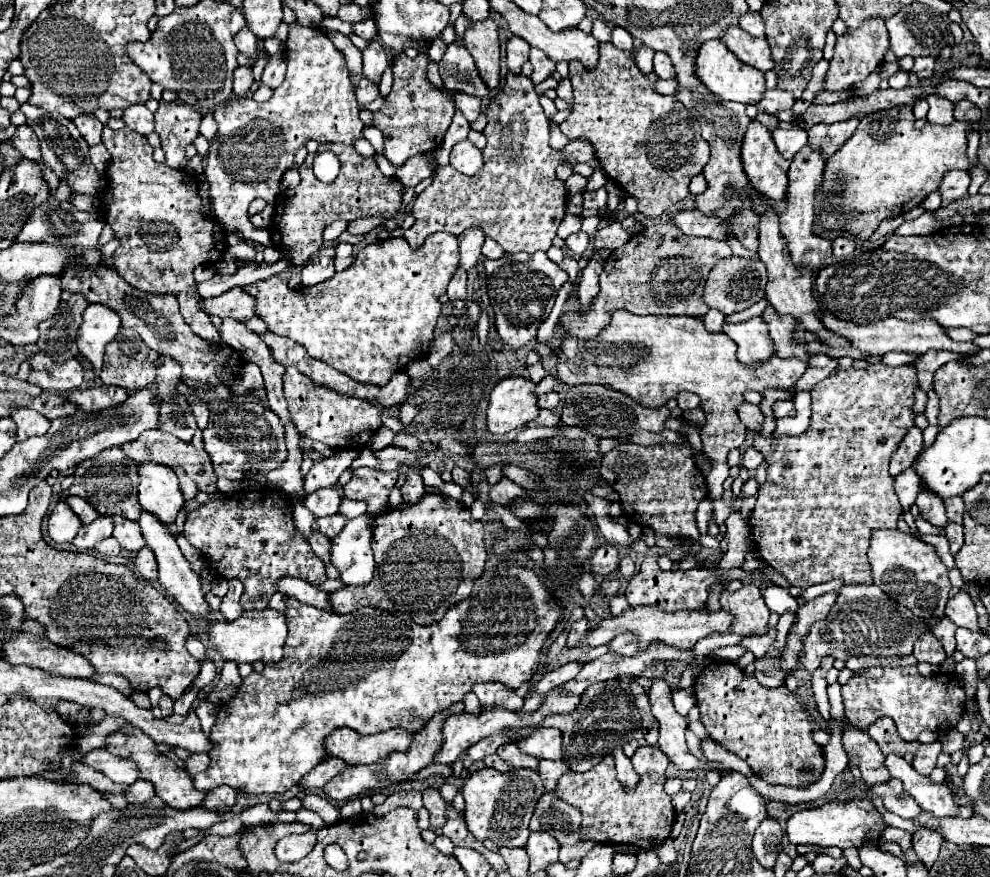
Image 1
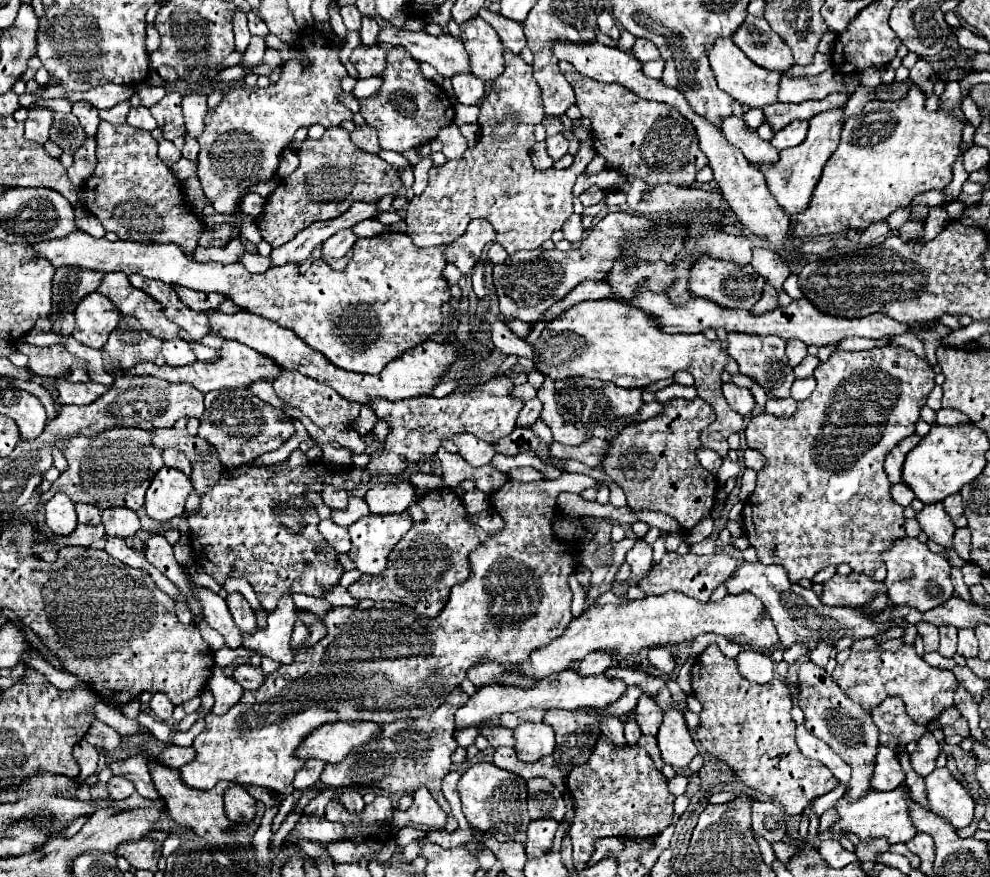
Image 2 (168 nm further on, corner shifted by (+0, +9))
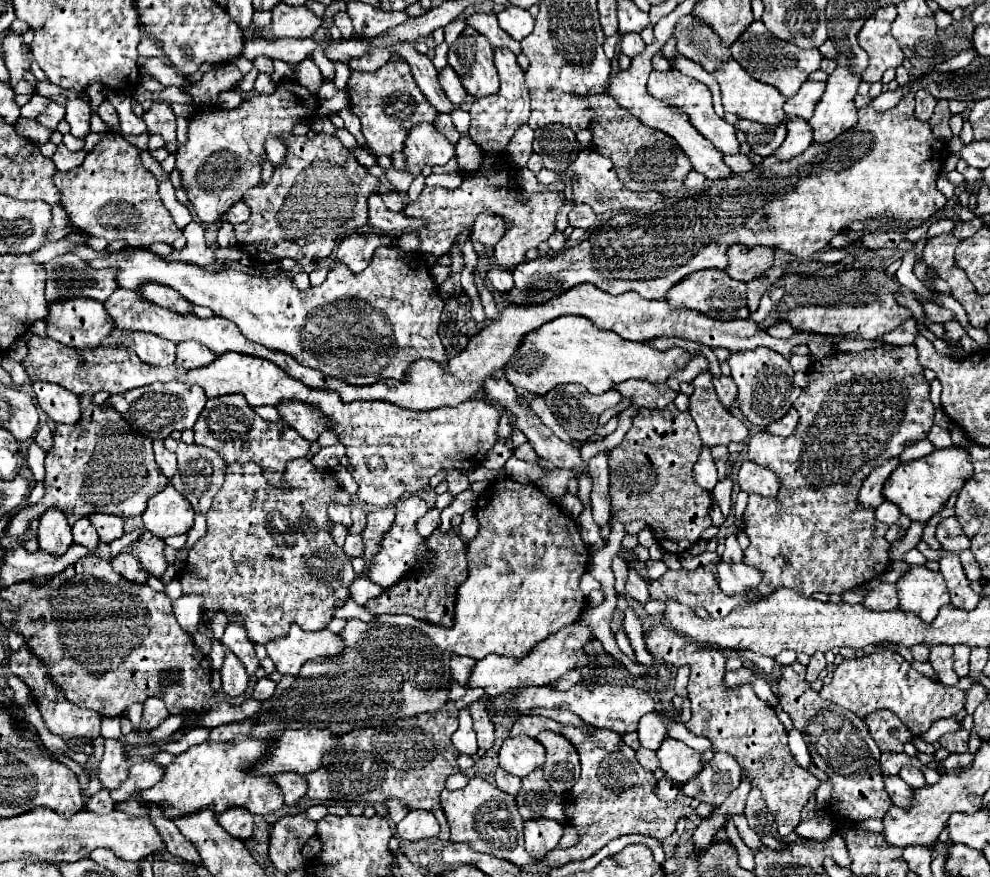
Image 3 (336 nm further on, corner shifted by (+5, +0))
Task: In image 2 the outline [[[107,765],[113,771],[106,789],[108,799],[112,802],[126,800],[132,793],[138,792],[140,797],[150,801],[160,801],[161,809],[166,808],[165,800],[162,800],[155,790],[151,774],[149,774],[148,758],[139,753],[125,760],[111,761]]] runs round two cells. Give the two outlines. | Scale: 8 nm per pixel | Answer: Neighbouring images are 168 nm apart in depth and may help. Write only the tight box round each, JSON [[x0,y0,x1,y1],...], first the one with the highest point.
[[107,752,166,809],[106,776,136,802]]

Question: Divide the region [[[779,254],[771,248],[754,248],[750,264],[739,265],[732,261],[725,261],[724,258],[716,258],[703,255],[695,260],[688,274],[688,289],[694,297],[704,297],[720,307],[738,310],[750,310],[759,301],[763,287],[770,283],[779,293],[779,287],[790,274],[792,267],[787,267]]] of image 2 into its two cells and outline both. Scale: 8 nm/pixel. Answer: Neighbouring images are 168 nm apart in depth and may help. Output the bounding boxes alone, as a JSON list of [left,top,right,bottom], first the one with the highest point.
[[750,247,792,293],[688,255,766,310]]

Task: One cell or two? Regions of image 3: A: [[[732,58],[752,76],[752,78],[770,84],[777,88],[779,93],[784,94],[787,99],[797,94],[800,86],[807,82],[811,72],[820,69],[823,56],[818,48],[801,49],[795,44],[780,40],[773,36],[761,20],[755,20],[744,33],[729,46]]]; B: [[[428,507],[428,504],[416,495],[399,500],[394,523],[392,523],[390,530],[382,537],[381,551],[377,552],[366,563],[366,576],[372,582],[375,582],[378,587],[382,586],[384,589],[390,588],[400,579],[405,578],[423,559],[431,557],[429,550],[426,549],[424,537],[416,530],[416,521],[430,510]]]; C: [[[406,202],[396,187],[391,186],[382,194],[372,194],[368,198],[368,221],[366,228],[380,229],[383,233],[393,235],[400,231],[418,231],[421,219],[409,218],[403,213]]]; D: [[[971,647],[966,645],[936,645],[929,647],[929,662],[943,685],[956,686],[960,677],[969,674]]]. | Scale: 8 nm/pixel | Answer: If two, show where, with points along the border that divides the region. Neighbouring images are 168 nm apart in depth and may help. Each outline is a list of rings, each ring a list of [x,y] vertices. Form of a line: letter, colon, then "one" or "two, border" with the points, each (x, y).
A: one
B: one
C: two, border (381, 194), (381, 200), (387, 207), (394, 211), (402, 211)
D: two, border (953, 647), (952, 666), (954, 672), (959, 677)

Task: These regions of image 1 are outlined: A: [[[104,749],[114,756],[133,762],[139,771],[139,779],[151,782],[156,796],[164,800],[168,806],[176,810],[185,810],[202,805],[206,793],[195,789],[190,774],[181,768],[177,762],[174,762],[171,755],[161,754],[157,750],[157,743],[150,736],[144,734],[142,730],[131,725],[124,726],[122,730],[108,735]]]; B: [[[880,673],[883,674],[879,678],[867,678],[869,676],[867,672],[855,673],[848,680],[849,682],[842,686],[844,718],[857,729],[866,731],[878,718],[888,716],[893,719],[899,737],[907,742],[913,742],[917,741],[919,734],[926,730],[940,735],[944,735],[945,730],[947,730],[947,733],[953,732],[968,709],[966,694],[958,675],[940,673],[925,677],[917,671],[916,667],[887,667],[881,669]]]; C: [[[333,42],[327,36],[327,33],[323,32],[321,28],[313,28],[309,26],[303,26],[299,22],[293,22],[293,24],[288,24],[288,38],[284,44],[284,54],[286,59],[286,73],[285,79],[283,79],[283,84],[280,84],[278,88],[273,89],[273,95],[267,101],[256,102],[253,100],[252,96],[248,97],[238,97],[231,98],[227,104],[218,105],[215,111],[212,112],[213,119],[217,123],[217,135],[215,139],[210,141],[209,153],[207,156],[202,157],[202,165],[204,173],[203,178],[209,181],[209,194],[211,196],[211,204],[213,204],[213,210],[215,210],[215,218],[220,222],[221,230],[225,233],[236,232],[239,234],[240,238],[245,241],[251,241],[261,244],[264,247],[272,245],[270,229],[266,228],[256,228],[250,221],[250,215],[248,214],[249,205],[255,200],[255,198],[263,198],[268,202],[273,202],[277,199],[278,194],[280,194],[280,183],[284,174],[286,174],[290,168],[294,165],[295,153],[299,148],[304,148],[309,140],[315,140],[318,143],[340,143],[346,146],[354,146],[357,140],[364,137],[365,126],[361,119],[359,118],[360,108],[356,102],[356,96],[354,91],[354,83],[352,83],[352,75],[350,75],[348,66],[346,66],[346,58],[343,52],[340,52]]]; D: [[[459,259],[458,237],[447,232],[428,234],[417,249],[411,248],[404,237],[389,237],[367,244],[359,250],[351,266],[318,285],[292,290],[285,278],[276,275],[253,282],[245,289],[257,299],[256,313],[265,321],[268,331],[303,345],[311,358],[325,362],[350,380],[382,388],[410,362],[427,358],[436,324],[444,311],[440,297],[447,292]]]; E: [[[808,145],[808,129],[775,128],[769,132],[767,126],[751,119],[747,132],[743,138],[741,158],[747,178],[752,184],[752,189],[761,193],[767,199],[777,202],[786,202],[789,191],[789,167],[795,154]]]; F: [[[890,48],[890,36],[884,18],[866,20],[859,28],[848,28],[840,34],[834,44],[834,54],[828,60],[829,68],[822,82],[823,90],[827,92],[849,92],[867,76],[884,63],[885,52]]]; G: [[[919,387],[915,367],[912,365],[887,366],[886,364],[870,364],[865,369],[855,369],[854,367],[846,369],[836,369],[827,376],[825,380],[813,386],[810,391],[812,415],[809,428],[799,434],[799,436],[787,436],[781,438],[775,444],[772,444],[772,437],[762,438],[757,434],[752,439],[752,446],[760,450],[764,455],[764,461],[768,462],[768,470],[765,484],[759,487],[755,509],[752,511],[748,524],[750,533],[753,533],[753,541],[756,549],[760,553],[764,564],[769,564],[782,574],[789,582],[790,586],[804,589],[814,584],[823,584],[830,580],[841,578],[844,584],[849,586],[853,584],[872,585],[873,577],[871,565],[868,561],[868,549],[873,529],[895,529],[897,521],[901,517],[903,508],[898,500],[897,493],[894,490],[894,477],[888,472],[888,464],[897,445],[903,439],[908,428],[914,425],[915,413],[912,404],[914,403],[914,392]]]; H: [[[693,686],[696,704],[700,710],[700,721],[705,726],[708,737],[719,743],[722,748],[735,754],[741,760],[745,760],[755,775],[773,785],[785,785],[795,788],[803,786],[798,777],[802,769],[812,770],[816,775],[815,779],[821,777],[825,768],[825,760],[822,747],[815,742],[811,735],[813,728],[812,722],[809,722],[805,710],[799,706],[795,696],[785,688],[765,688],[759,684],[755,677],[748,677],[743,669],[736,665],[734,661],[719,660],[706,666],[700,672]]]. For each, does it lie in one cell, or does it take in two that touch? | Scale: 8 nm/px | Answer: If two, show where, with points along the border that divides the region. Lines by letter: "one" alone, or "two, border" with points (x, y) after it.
A: one
B: one
C: one
D: one
E: two, border (772, 133), (771, 137), (776, 149), (785, 158), (791, 160)
F: one
G: one
H: one

